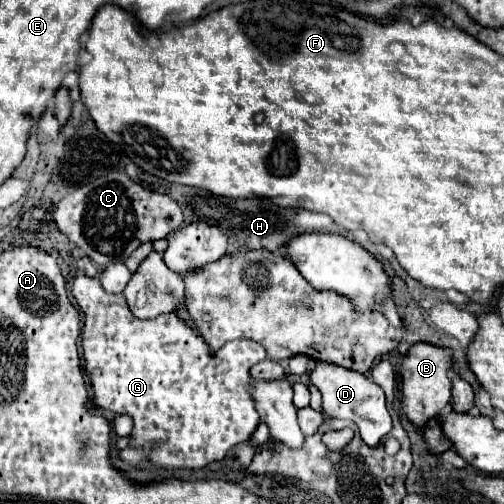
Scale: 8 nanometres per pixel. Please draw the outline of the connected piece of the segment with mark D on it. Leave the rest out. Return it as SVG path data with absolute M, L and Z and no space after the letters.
M317 361L313 371L309 373L309 381L321 391L325 413L329 413L335 419L355 421L359 425L359 431L365 443L377 445L391 431L391 415L385 405L385 393L383 389L379 389L379 385L375 385L363 373L355 373L353 369L349 371L341 365Z

